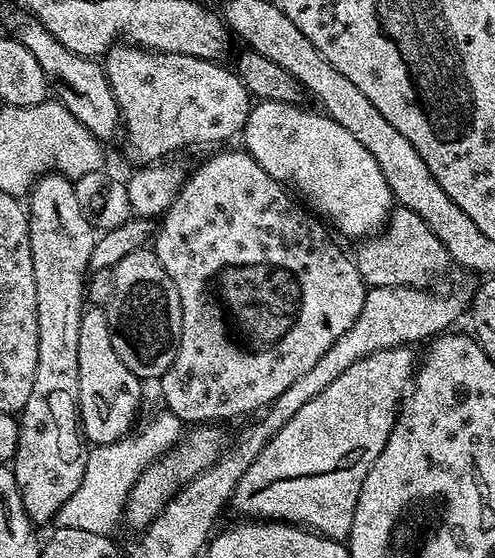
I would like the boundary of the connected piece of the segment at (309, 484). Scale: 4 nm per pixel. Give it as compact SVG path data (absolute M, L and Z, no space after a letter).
M403 346L368 354L368 358L352 362L332 386L304 402L304 406L300 406L300 410L296 410L296 414L292 414L292 418L288 418L288 422L284 422L284 426L266 443L264 450L260 450L256 462L248 466L234 491L232 508L254 522L297 524L299 528L327 536L330 540L345 541L352 530L352 518L356 514L356 502L364 478L368 478L372 462L380 458L380 450L384 450L384 442L388 442L388 434L392 434L408 381L416 371L414 351L413 347Z

